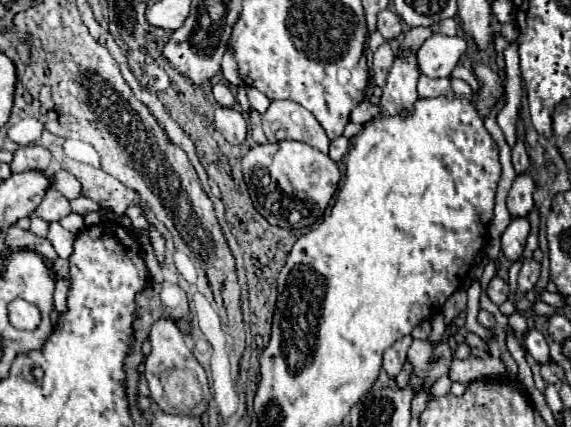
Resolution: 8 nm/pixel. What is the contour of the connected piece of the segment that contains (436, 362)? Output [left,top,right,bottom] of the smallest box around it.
[407,340,453,390]

